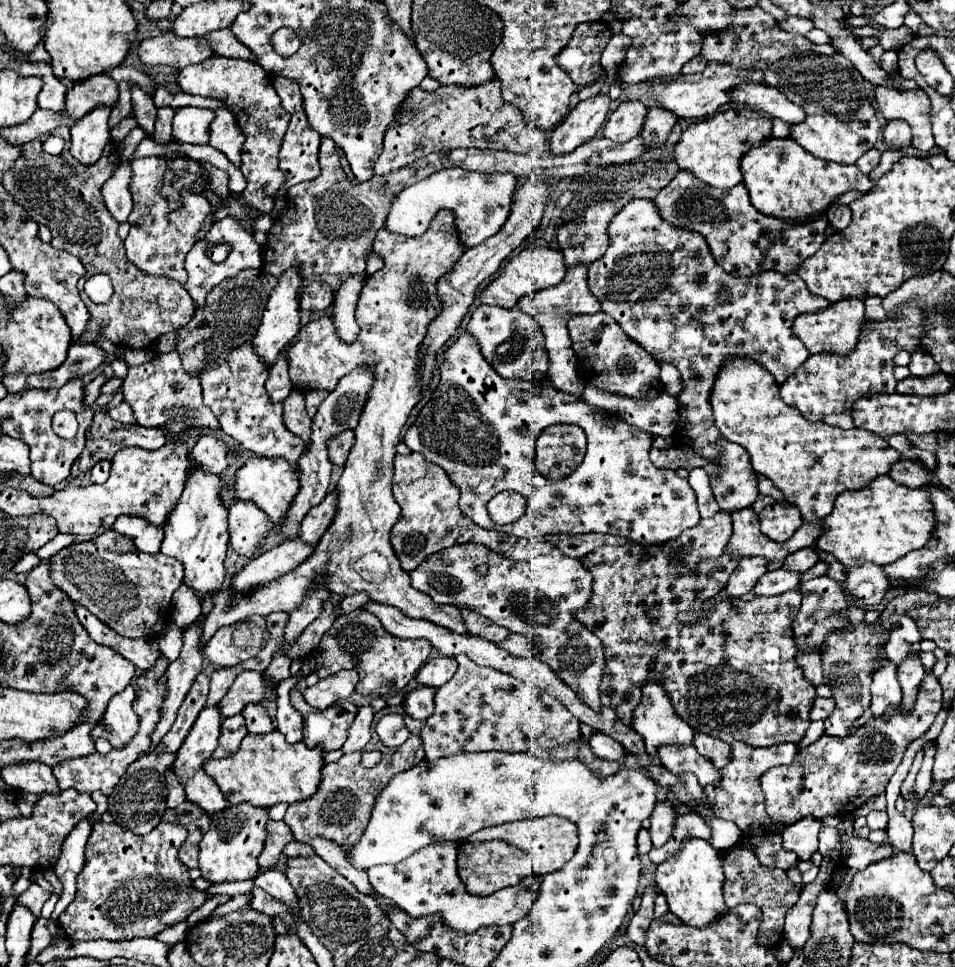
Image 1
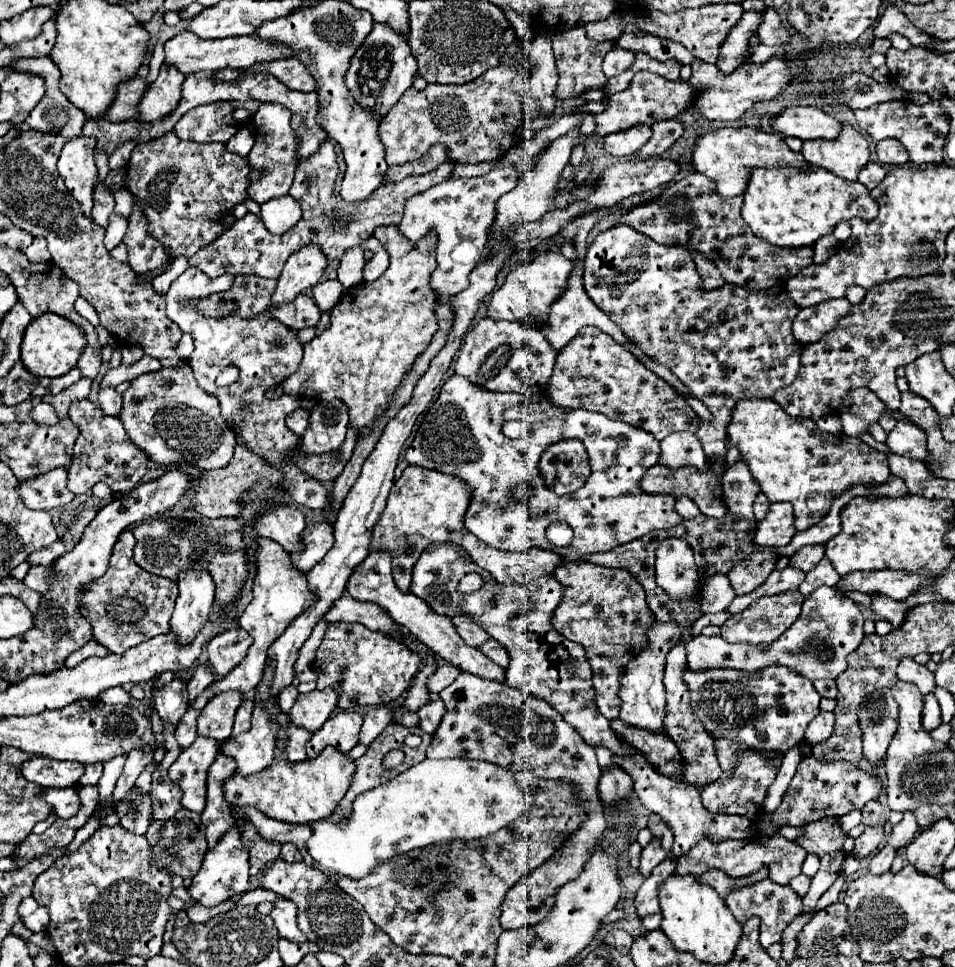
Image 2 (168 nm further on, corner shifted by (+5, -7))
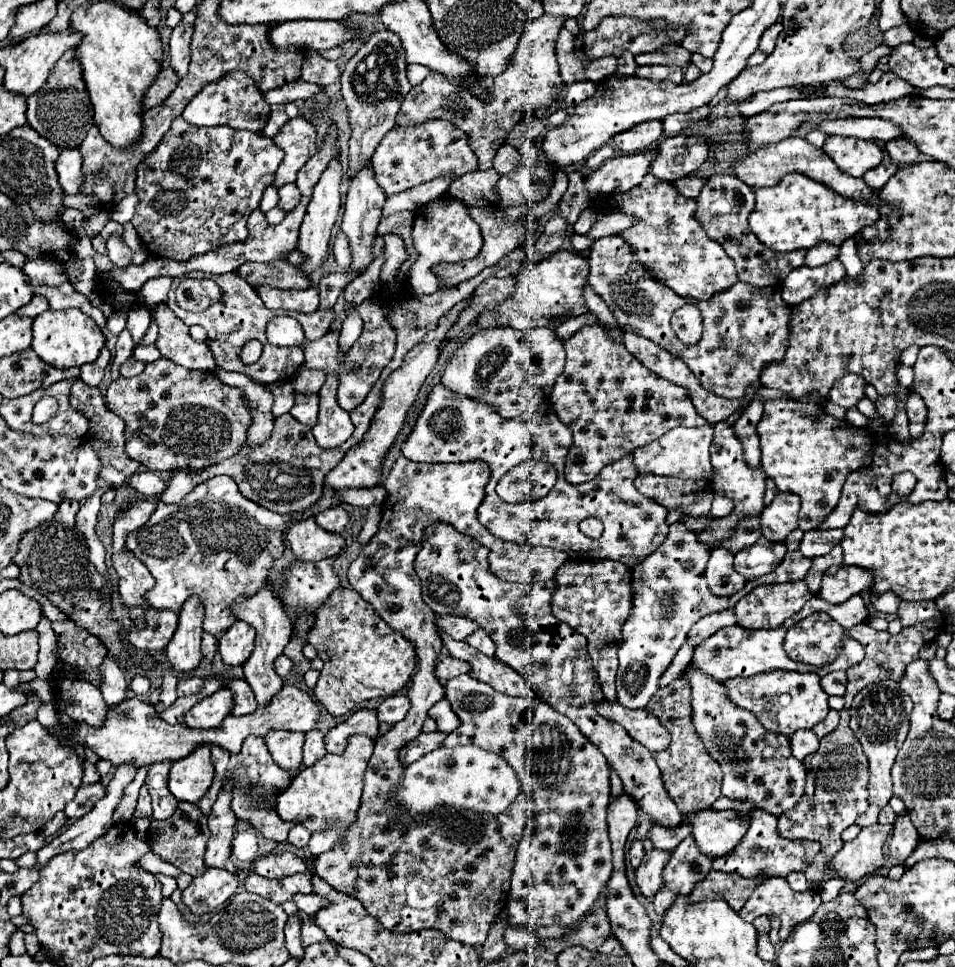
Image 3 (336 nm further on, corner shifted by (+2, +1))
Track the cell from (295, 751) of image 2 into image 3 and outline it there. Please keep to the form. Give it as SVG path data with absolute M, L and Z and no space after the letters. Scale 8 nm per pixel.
M310 730L310 732L306 732L306 742L304 742L304 766L314 766L322 756L326 756L324 734L322 734L320 730Z

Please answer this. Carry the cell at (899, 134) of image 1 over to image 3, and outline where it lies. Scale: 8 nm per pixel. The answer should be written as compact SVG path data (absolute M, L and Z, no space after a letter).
M892 140L886 144L886 152L896 164L914 164L920 154L916 144L910 140Z

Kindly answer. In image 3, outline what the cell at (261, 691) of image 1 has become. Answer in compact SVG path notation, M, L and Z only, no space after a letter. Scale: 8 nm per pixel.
M218 690L212 696L204 696L190 712L186 712L184 724L190 728L214 728L230 714L232 692Z

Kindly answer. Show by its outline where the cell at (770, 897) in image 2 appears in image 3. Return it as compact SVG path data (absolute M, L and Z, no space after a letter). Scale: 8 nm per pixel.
M770 878L752 892L748 902L740 910L740 918L752 922L762 914L778 916L782 920L780 938L786 940L794 926L806 922L816 912L820 902L820 894L814 890L792 892L786 880Z

